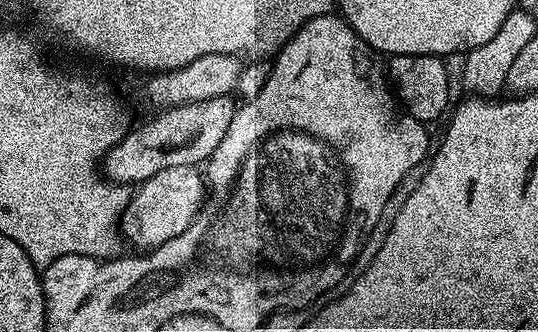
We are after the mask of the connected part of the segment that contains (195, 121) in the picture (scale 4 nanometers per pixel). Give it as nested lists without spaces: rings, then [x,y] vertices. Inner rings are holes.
[[[216,96],[202,102],[163,108],[139,128],[131,127],[119,144],[104,157],[105,179],[127,186],[143,184],[152,174],[168,166],[202,166],[209,160],[220,138],[228,132],[236,111],[230,96]]]

